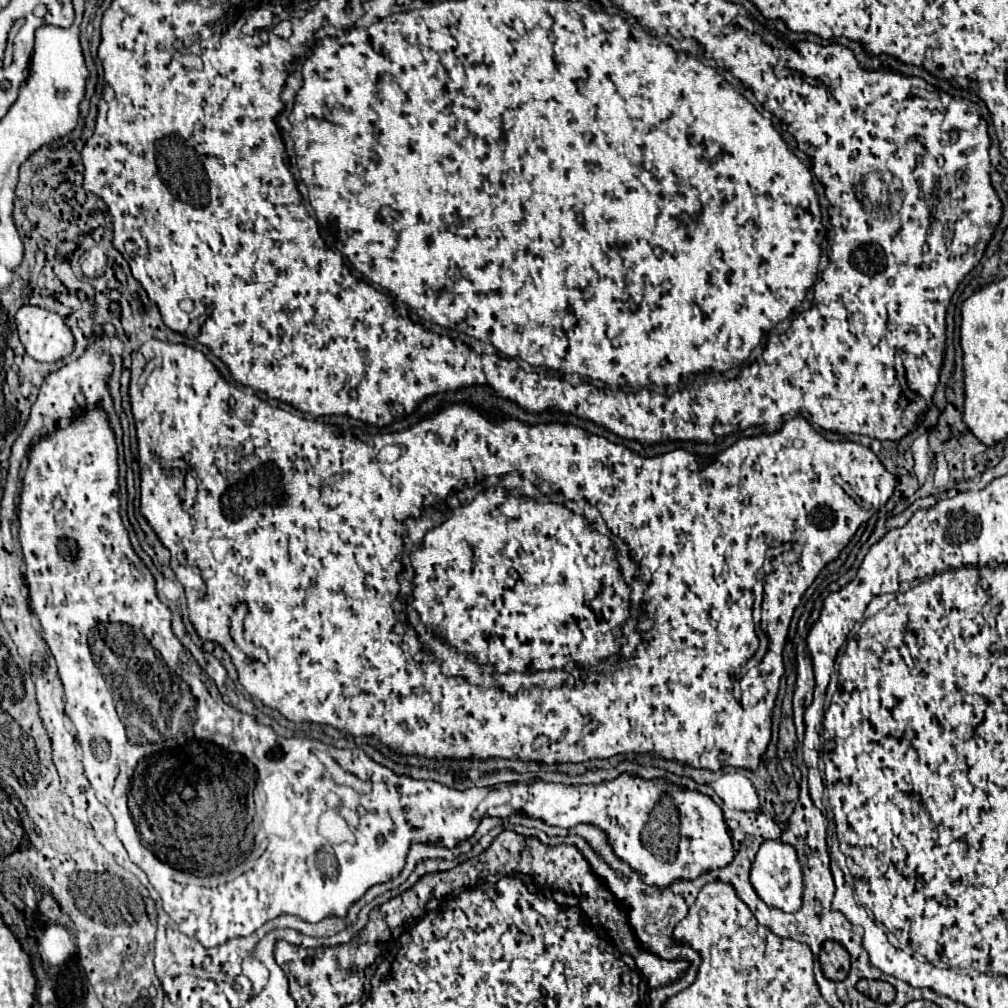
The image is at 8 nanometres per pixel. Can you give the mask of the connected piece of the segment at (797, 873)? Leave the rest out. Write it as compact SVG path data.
M779 840L763 842L755 856L755 862L751 864L751 884L767 906L779 908L783 912L797 912L803 898L803 870L795 850Z

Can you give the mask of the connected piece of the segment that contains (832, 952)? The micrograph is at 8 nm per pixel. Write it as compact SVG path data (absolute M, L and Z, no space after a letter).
M827 940L821 946L819 962L821 962L821 970L823 970L825 978L829 978L833 982L843 982L849 974L849 952L837 942Z

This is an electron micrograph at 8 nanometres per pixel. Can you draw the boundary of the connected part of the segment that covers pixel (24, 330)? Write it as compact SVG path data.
M23 306L15 322L27 354L35 360L59 362L73 354L73 334L59 314L37 306Z

